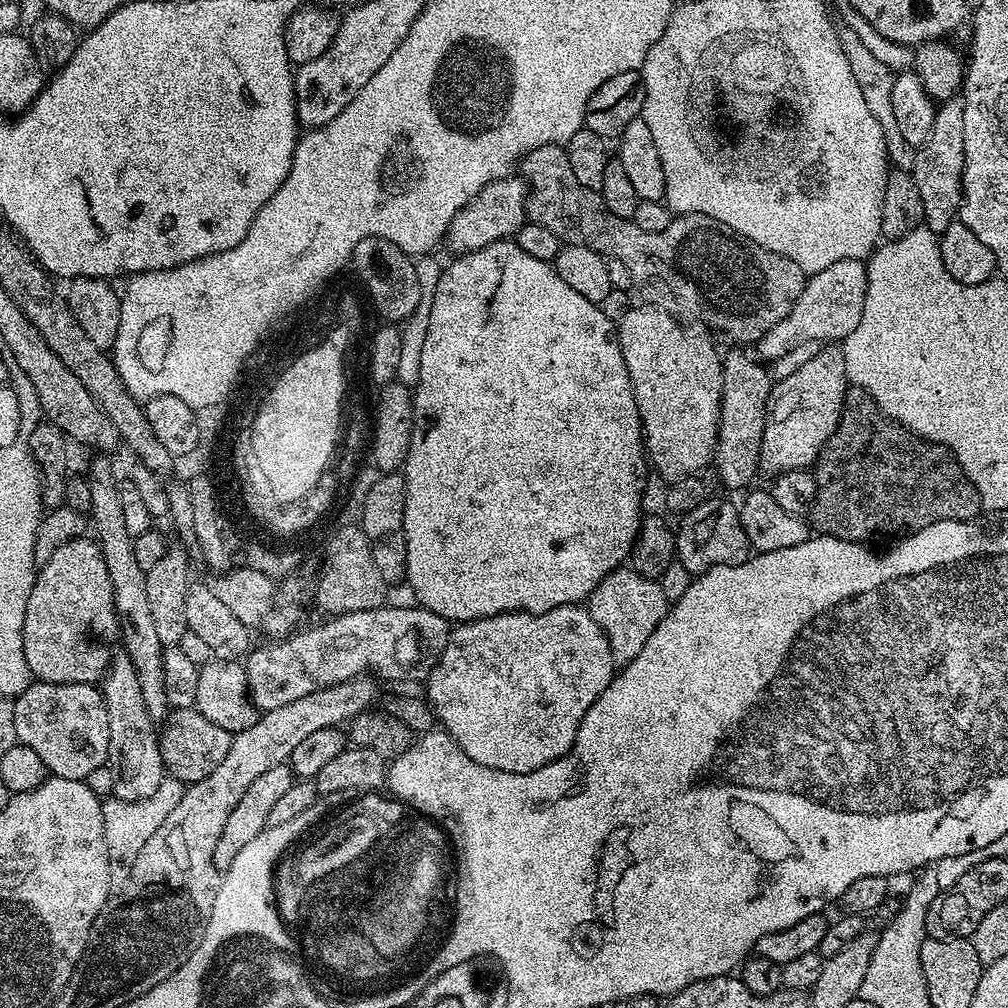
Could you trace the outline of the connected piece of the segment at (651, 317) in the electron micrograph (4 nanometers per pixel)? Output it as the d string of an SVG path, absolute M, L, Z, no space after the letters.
M643 307L630 309L618 320L622 358L626 358L626 370L630 374L630 386L634 390L640 426L644 429L647 463L656 467L657 474L665 482L683 480L685 476L705 471L714 460L716 435L720 429L722 356L719 351L716 353L711 340L713 337L707 331L685 326L677 317L661 308Z

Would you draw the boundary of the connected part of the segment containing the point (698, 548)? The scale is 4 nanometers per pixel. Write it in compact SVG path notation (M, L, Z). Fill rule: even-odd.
M713 498L697 504L683 517L676 532L676 560L693 574L709 572L712 568L727 564L741 564L750 555L746 530L742 530L740 514L735 503Z

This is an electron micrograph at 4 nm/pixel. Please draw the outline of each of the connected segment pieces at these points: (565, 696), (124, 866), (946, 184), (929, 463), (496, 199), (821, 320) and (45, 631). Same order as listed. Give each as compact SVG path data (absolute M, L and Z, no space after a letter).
M567 604L558 606L554 610L545 612L503 612L490 618L481 620L465 620L457 623L448 633L448 640L439 649L434 663L426 677L428 693L426 699L438 721L439 727L447 732L453 740L457 741L460 749L475 755L479 764L487 764L493 758L492 755L500 756L498 767L514 774L526 774L554 762L565 756L574 746L574 738L578 734L578 726L582 718L586 718L586 710L594 706L598 694L606 690L614 675L614 661L610 642L604 631L594 622L594 618L588 613L587 607L580 604Z
M166 778L158 786L158 790L154 790L154 794L149 800L109 798L109 800L103 801L102 826L104 827L113 885L127 884L130 870L134 866L134 858L138 858L138 853L142 851L142 846L146 846L146 841L153 836L154 830L158 830L158 826L162 826L162 822L166 822L166 817L172 813L174 806L178 806L178 802L182 802L185 787L181 780Z
M961 97L943 101L936 111L929 138L917 149L915 164L911 170L922 199L925 227L937 235L955 223L963 200L961 174L964 173L965 166L964 117L965 108Z
M849 387L844 399L844 409L840 415L838 426L834 430L832 437L826 442L826 446L820 451L820 456L814 465L814 475L816 478L816 497L814 506L810 513L810 524L819 535L833 536L839 540L849 540L855 544L872 542L868 540L884 540L887 536L892 538L903 538L912 536L918 530L926 530L926 526L934 526L934 522L946 522L947 520L975 520L981 515L982 507L978 490L972 484L970 478L962 470L962 466L956 461L955 454L942 444L933 444L929 440L924 440L921 436L916 436L908 428L905 428L897 420L884 415L879 407L870 402L868 393L862 388Z
M513 174L490 182L472 201L452 219L448 228L446 244L453 248L453 253L463 254L482 250L482 246L490 246L490 242L498 242L515 237L516 231L528 220L528 186L519 175Z
M846 258L843 262L834 262L834 266L826 266L826 270L811 273L805 279L802 294L798 294L798 302L790 306L790 314L756 341L755 355L761 361L771 362L782 358L786 350L802 346L802 342L843 342L858 322L862 322L867 289L868 270L864 260Z
M85 538L58 546L58 550L50 554L50 562L39 565L26 602L22 650L33 677L51 684L96 684L103 681L120 635L115 592L99 543Z

